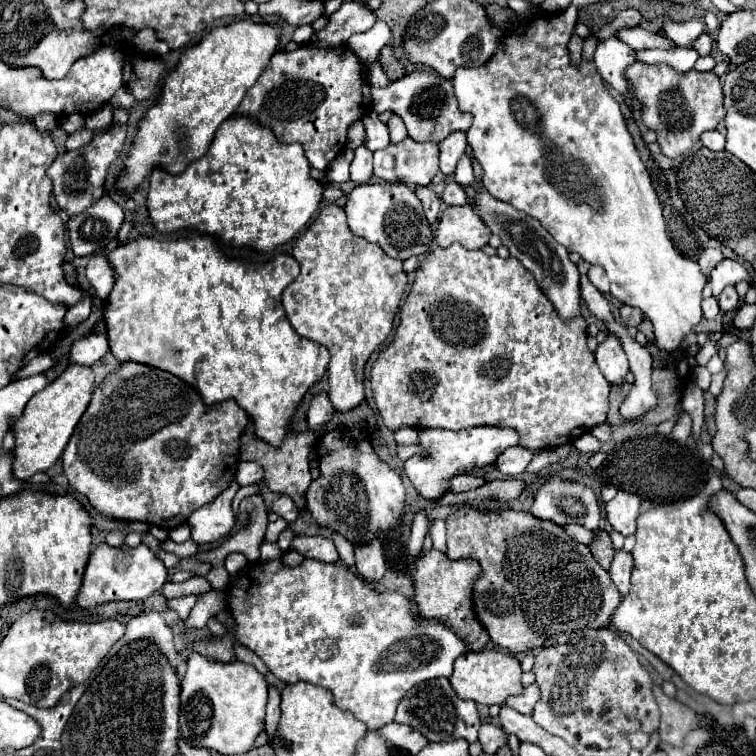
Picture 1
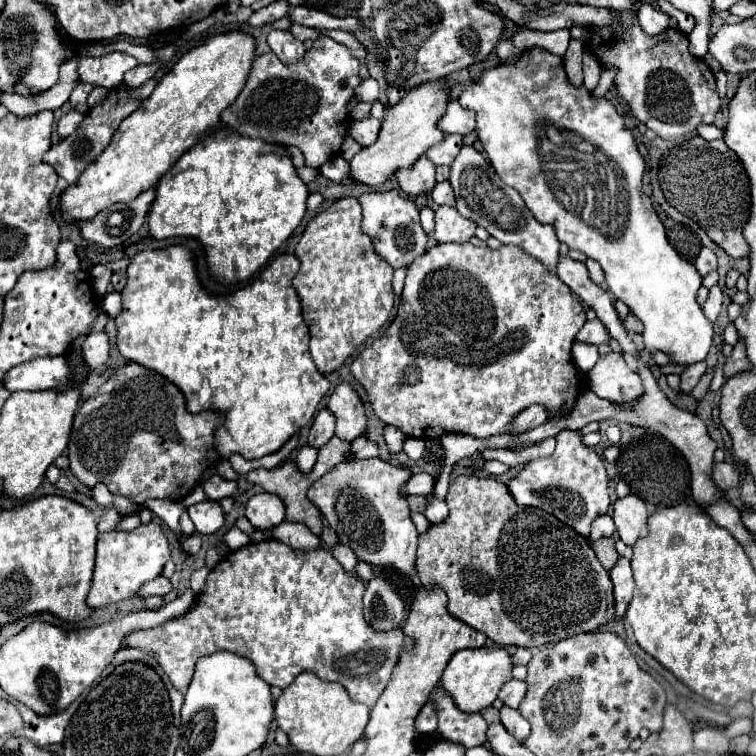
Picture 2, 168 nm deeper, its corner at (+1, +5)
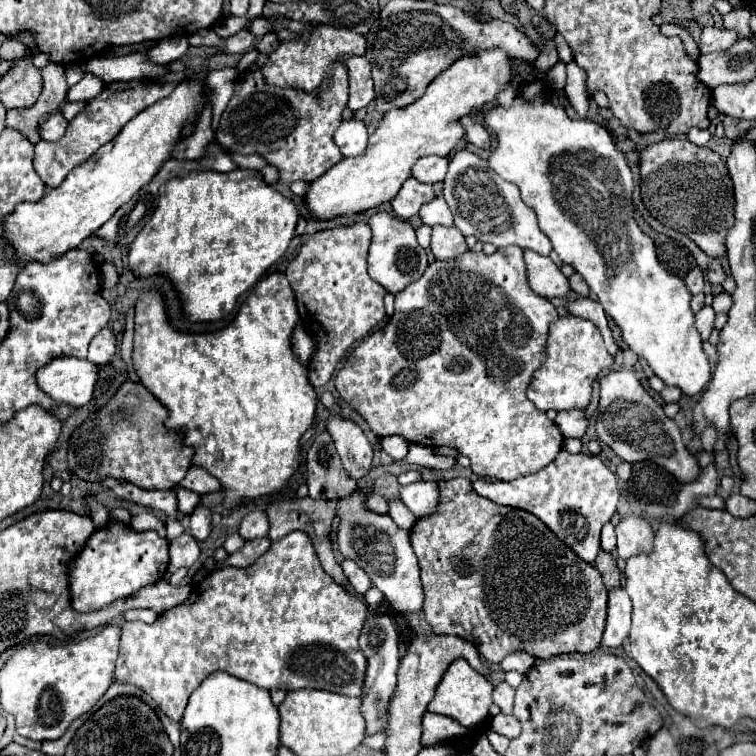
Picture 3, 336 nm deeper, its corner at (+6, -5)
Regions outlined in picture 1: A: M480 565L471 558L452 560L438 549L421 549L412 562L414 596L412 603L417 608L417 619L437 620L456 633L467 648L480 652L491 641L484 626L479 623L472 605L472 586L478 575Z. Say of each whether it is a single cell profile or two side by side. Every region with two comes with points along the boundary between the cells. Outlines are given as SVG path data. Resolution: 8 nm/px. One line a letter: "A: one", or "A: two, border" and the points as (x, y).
A: one

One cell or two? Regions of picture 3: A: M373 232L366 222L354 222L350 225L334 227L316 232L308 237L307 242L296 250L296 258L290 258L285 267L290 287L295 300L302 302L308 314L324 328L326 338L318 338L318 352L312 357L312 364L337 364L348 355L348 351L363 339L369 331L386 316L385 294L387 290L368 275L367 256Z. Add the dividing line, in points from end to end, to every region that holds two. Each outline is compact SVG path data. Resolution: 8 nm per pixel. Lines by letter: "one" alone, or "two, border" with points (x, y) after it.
A: one

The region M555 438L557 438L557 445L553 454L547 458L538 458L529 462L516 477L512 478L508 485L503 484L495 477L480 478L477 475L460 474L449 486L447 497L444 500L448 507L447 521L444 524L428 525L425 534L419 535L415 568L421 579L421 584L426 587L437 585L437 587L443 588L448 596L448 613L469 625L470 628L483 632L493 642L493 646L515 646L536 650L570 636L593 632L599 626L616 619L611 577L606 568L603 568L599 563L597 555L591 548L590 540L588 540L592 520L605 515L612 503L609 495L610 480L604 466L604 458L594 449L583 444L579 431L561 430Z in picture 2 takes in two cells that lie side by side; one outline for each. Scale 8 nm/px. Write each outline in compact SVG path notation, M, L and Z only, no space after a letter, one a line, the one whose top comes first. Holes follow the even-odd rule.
M561 430L555 438L557 438L557 445L553 454L547 458L538 458L529 462L516 477L512 478L507 489L517 505L545 510L545 512L555 515L558 520L573 528L581 536L588 537L592 520L605 515L612 503L609 495L610 480L604 466L604 458L594 449L583 444L579 431Z
M462 473L448 489L447 497L444 500L448 507L447 521L444 524L428 525L425 534L419 535L415 568L422 585L426 587L437 585L437 587L445 590L448 596L447 611L451 616L469 625L470 628L483 632L493 642L493 646L515 646L532 650L540 649L540 647L580 633L593 632L599 626L601 627L616 619L614 589L611 577L606 568L603 568L599 563L599 559L597 559L597 555L591 548L588 537L581 536L573 528L558 520L555 515L545 512L545 510L517 505L515 499L508 491L507 485L499 481L498 478L480 478L477 475Z

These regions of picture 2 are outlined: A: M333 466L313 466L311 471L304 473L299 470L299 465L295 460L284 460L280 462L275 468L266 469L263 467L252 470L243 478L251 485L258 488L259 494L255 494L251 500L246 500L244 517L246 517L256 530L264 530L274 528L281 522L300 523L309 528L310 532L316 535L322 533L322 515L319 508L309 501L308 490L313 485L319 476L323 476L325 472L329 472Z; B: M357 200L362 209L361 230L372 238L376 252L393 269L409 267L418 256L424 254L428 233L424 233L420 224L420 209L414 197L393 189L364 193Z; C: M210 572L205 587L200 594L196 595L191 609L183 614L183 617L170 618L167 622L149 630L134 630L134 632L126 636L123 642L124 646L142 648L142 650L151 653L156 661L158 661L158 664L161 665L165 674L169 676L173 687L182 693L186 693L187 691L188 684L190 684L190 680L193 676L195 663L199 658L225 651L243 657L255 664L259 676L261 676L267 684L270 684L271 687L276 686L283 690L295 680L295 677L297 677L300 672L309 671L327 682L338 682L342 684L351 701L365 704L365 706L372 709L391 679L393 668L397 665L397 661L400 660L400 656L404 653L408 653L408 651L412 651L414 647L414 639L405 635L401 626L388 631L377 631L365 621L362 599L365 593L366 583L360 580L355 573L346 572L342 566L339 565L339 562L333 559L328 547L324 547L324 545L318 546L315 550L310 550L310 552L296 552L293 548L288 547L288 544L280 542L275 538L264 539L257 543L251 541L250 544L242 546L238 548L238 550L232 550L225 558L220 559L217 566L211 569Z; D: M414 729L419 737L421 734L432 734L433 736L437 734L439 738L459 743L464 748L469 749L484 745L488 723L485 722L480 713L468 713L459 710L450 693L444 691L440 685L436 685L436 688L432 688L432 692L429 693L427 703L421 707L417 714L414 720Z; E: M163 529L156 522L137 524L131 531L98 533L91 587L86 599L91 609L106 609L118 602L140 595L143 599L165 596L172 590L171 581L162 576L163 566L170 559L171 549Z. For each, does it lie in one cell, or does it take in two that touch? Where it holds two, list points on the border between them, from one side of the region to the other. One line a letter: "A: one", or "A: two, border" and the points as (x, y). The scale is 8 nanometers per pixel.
A: two, border (261, 491), (276, 493), (282, 499), (285, 507), (285, 520)
B: one
C: one
D: two, border (427, 702), (435, 713), (436, 733)
E: two, border (160, 575), (147, 582), (139, 590), (138, 594)

